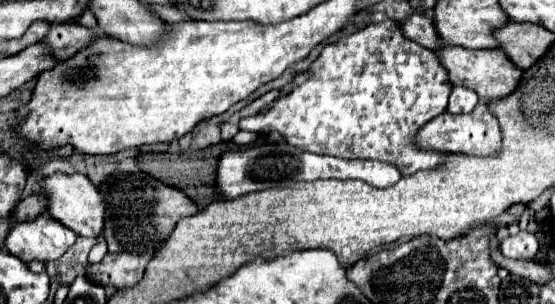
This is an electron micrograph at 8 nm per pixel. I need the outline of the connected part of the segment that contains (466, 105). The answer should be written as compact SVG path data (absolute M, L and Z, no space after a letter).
M453 87L451 97L449 97L449 113L469 113L477 105L479 97L475 91L467 87Z

